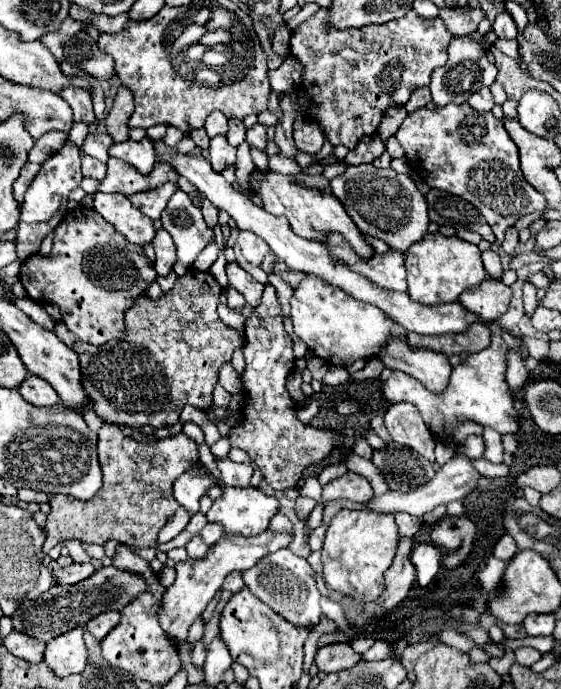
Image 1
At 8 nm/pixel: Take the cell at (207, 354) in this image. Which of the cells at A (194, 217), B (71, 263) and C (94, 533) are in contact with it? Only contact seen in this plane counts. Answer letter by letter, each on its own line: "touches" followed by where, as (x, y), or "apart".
A: touches (184, 273)
B: touches (110, 339)
C: touches (112, 423)

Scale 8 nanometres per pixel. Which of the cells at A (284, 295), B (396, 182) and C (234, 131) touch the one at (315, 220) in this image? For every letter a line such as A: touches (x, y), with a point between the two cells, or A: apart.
A: apart
B: touches (347, 213)
C: apart

